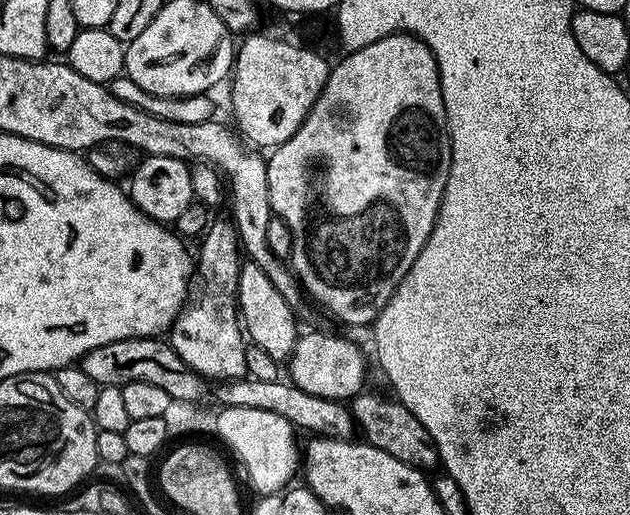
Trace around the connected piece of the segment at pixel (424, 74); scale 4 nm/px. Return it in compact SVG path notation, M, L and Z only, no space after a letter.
M390 33L387 37L379 37L377 43L369 43L369 47L350 50L346 56L344 61L334 62L329 79L317 103L313 103L305 123L301 123L299 130L288 141L275 146L266 162L271 211L287 224L289 235L293 235L289 268L303 286L304 294L310 300L312 297L329 316L336 317L347 325L367 325L378 318L401 279L408 273L409 267L417 264L419 252L427 247L427 240L440 213L445 183L451 179L451 138L449 118L439 82L439 68L431 49L420 37L410 33Z

